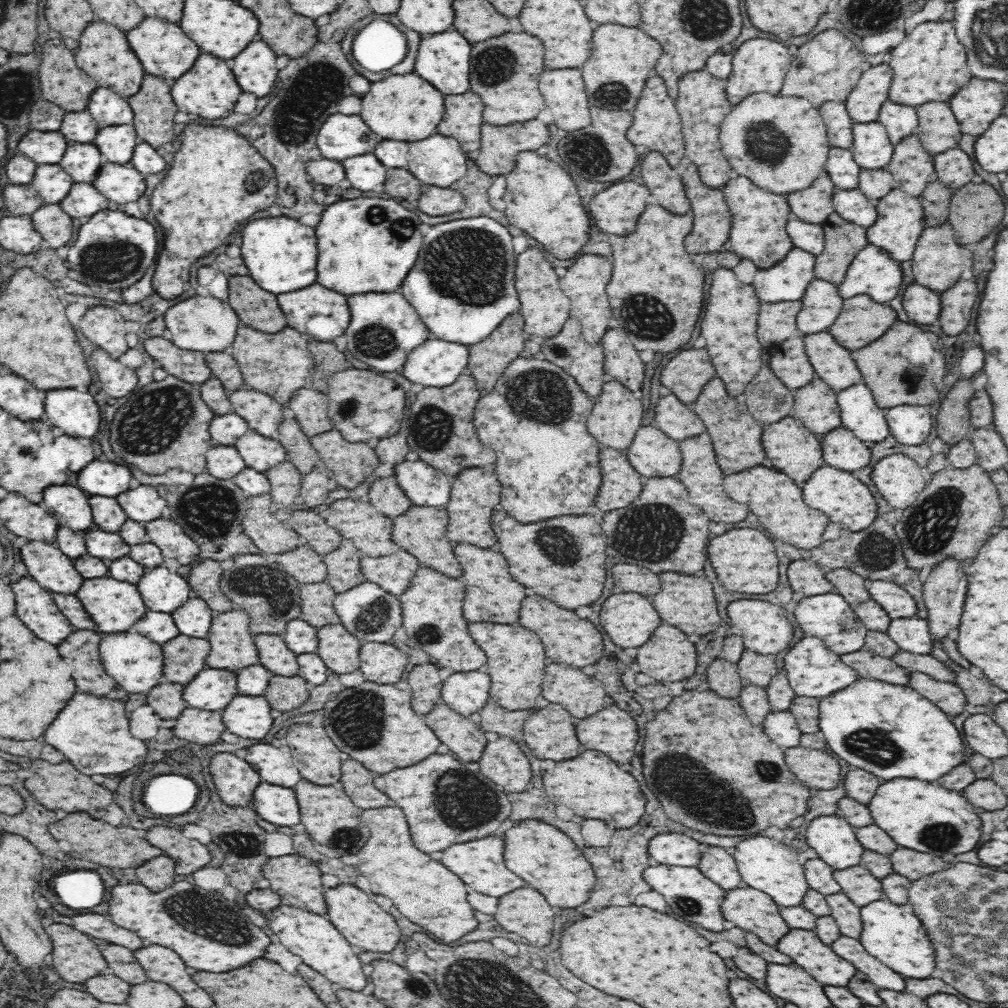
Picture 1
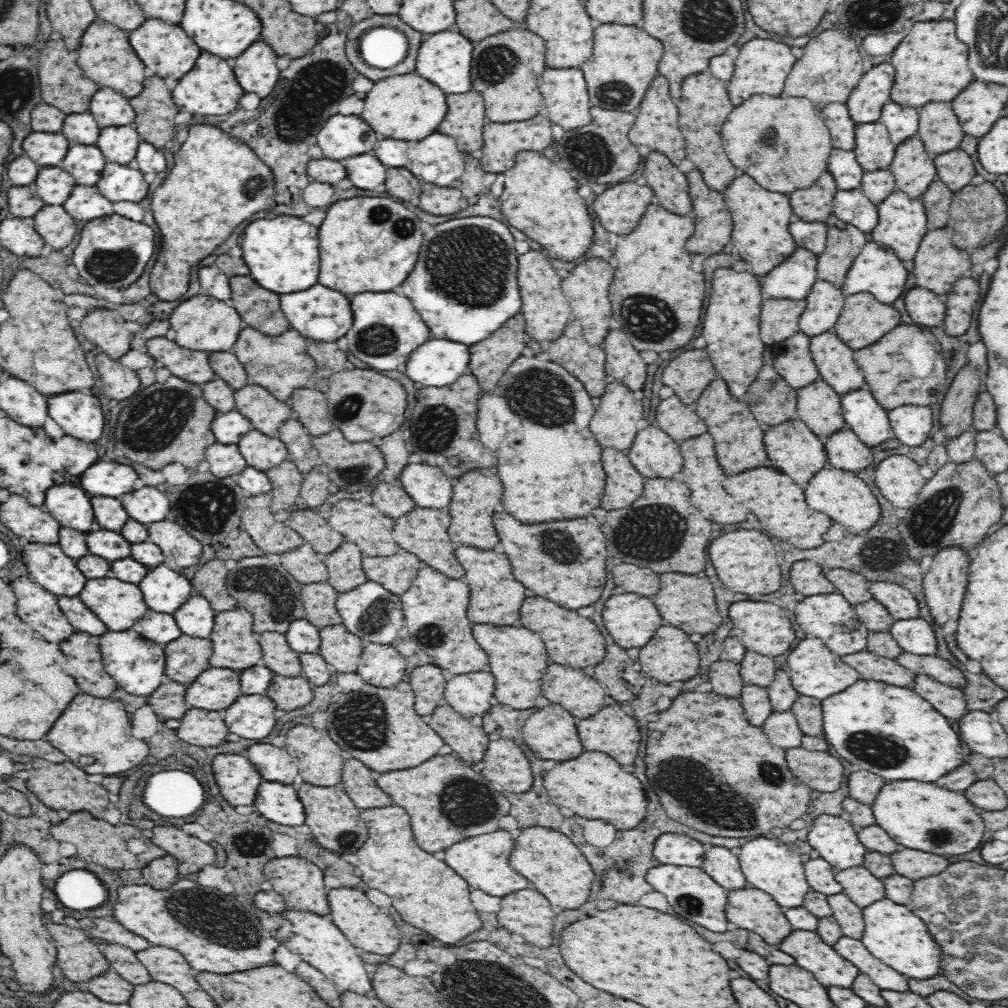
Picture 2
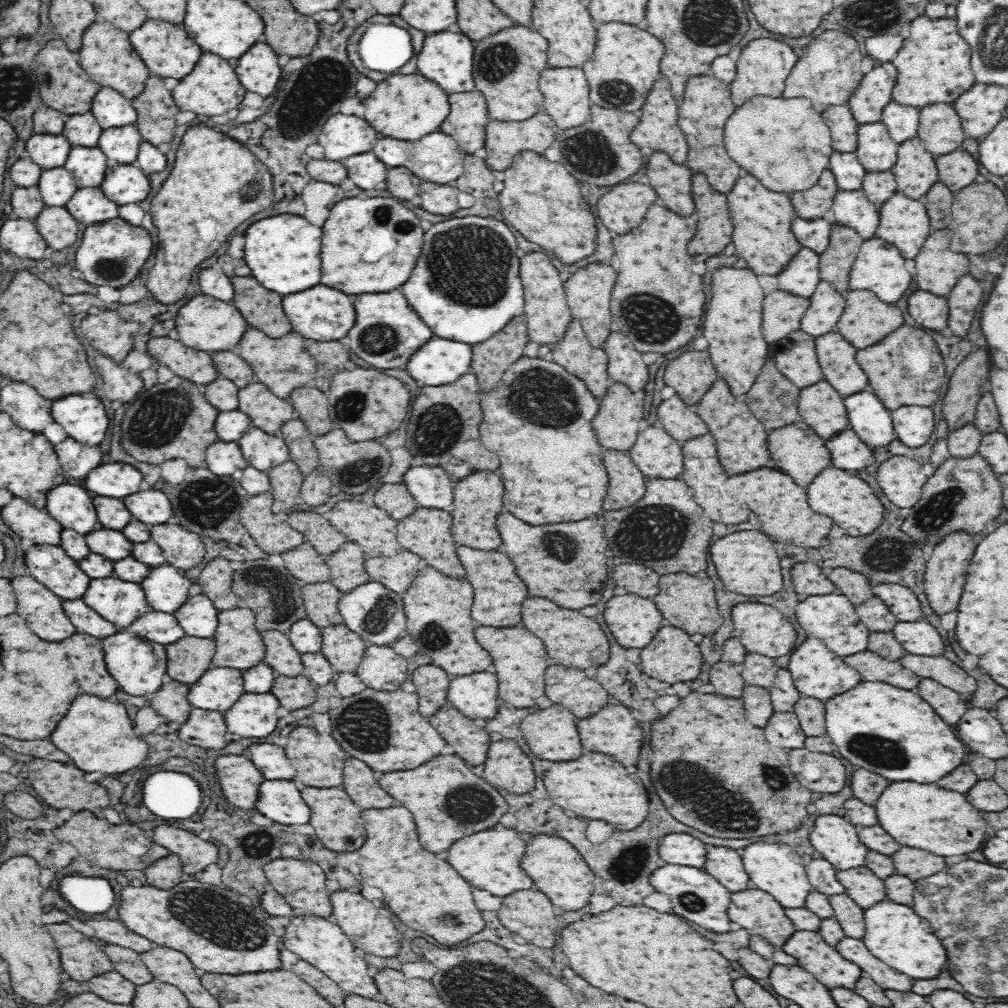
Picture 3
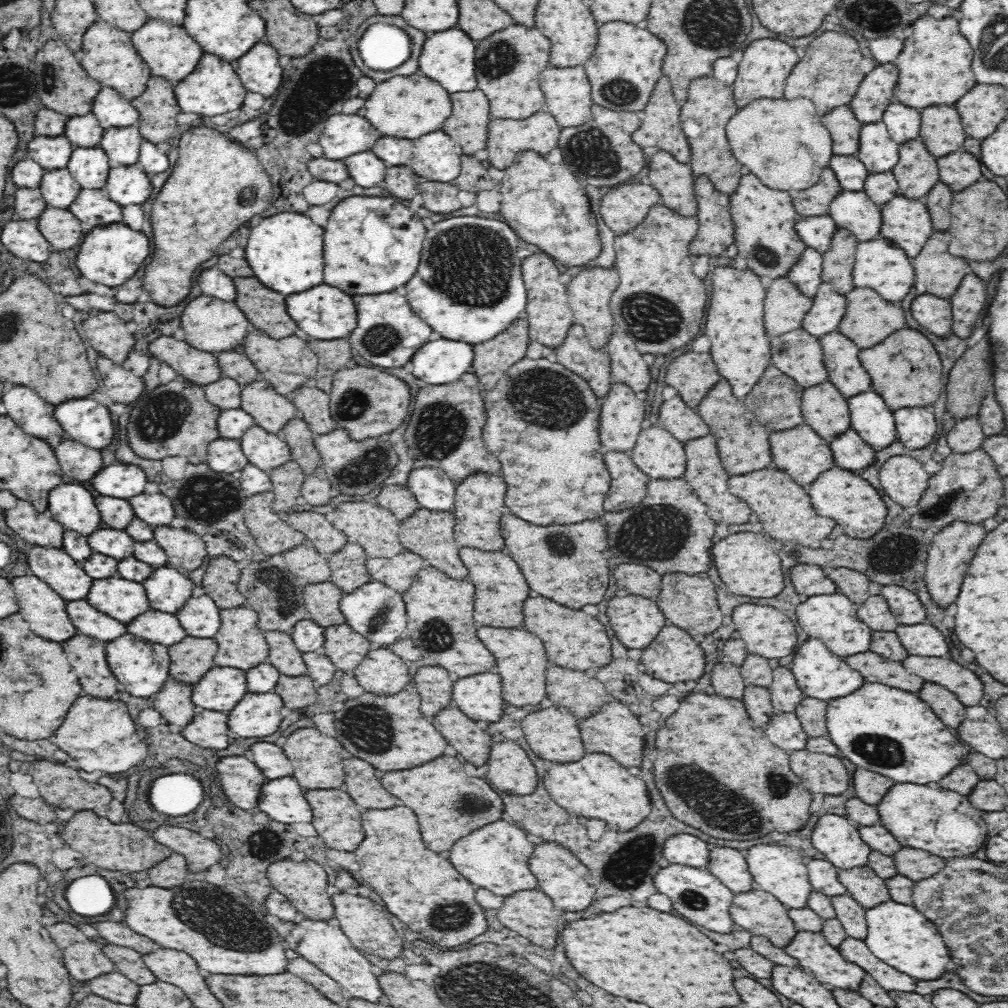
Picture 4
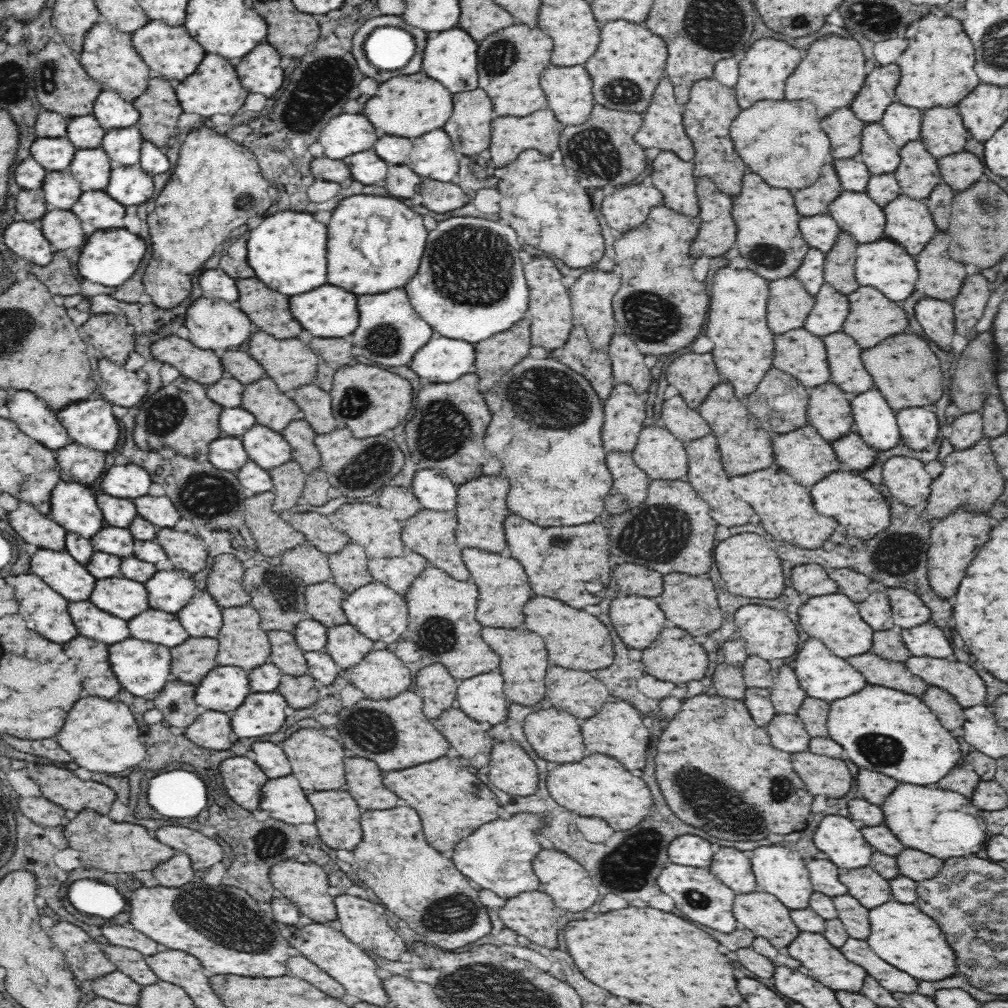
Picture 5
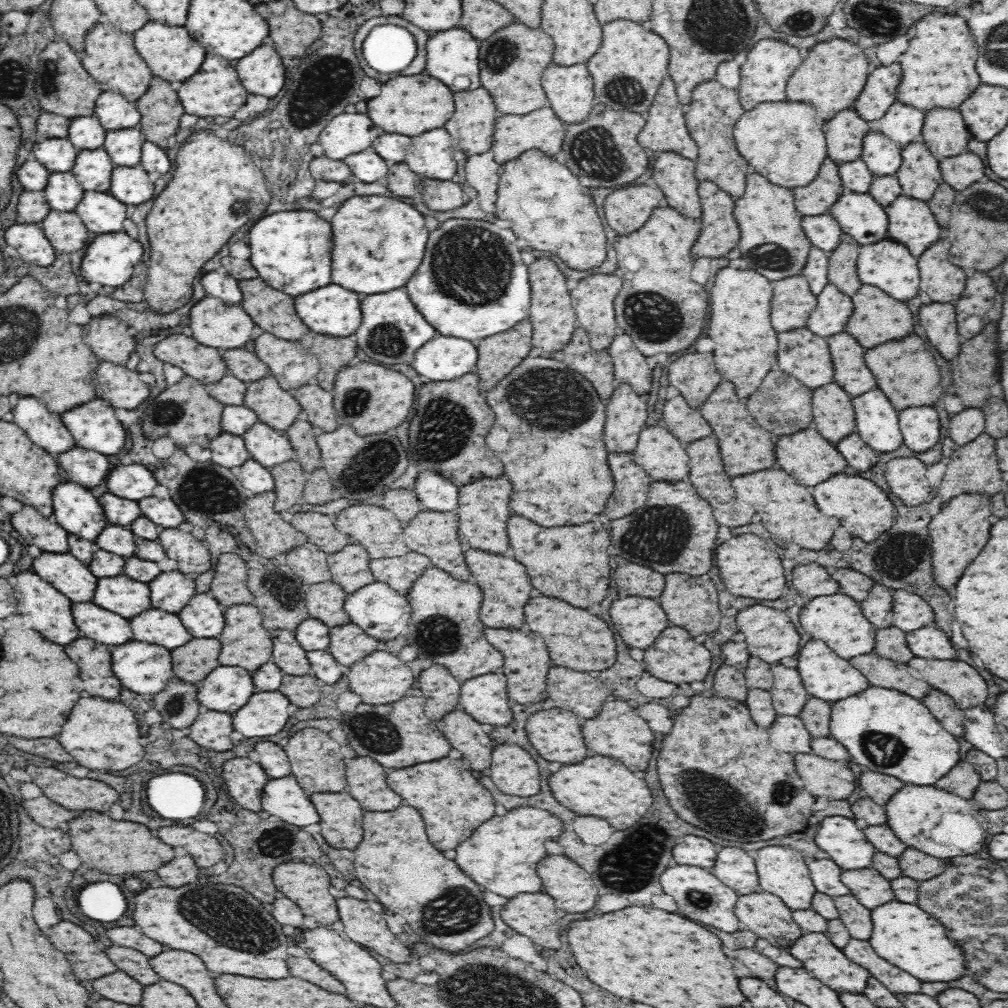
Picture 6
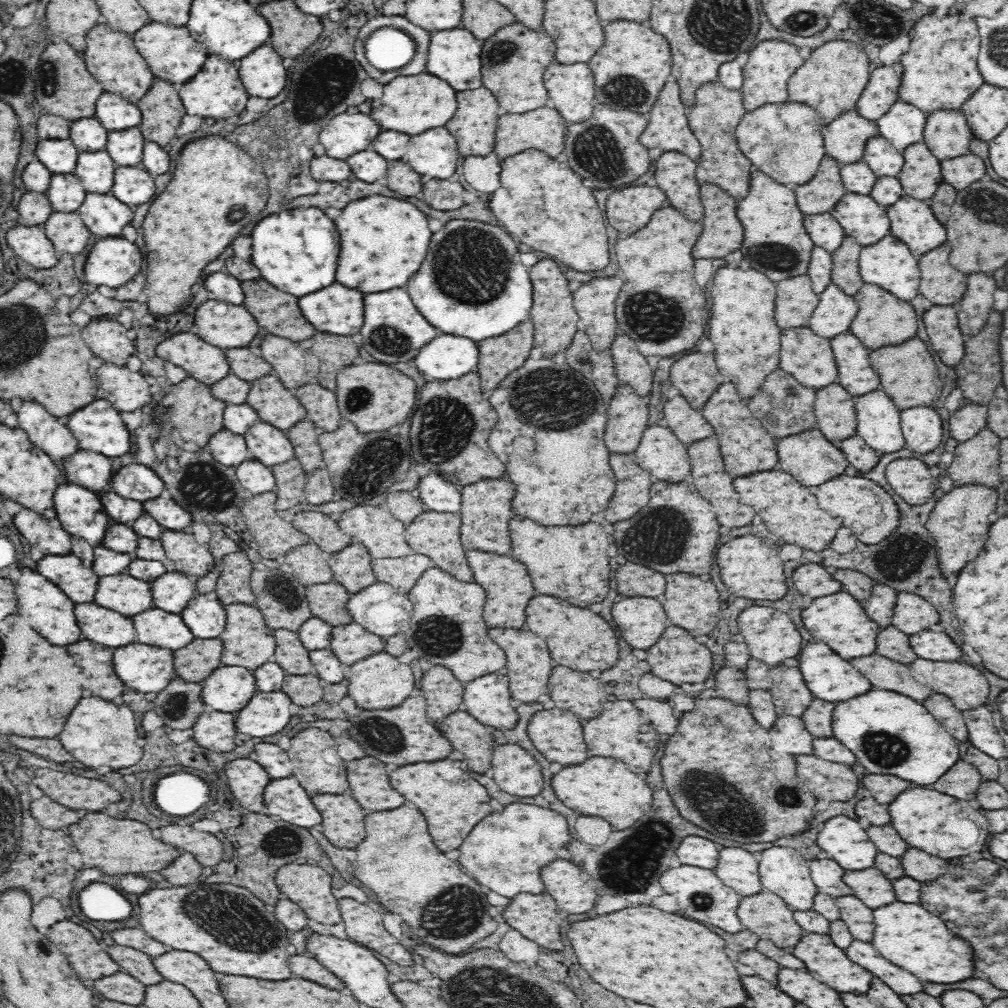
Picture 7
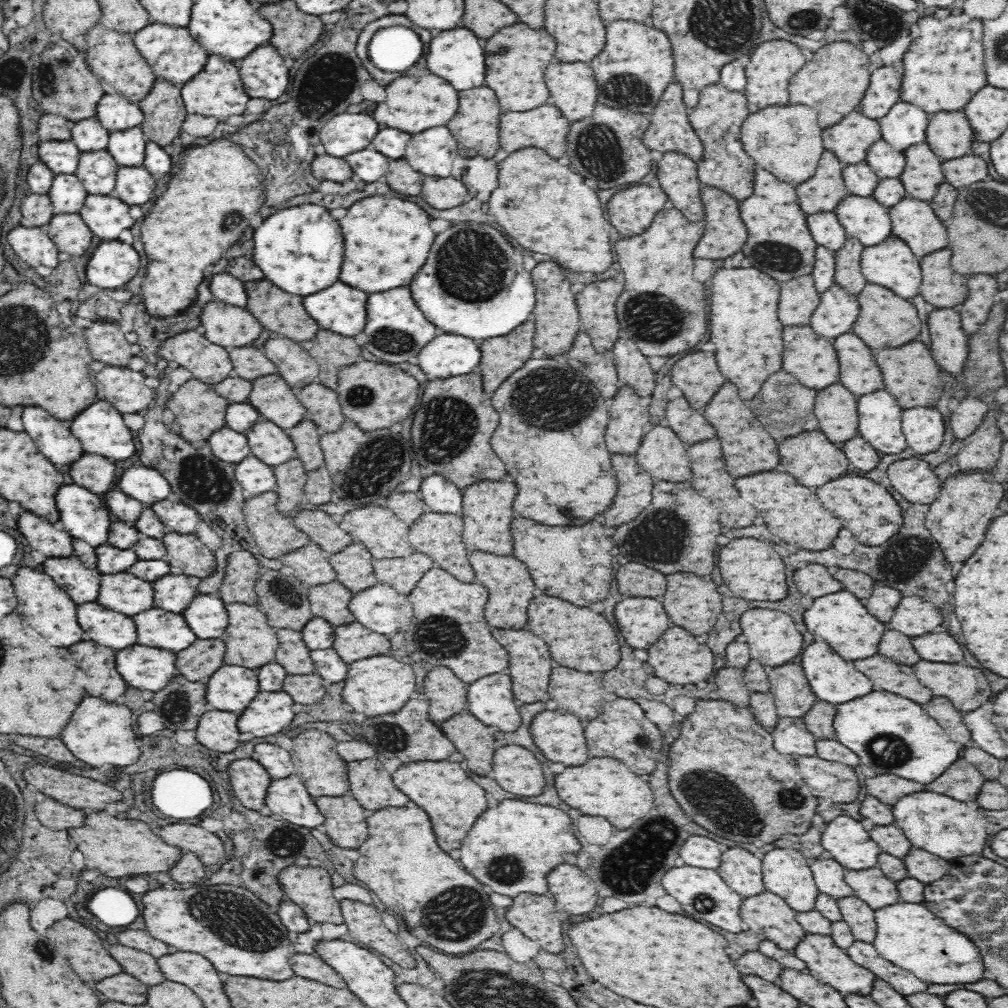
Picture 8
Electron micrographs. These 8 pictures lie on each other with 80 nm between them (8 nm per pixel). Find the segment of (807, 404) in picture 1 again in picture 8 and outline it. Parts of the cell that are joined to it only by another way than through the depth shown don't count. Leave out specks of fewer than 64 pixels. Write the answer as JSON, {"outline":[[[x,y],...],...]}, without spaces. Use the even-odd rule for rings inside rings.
{"outline":[[[840,384],[828,386],[816,395],[814,414],[821,430],[833,443],[846,442],[858,436],[856,396]]]}

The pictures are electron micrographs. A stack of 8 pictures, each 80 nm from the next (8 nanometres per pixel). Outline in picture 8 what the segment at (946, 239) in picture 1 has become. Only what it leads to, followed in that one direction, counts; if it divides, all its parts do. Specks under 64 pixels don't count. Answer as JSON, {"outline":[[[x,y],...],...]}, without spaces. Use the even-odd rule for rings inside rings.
{"outline":[[[940,250],[928,258],[920,258],[924,274],[920,294],[928,304],[936,308],[954,309],[964,304],[968,296],[966,278],[952,270],[950,258],[950,250]]]}

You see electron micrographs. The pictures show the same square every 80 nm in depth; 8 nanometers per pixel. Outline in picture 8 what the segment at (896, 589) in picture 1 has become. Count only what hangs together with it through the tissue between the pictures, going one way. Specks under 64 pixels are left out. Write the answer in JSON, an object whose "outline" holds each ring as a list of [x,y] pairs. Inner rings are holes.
{"outline":[[[918,595],[903,597],[890,620],[890,628],[910,636],[911,639],[930,634],[940,624],[940,610],[932,602]]]}

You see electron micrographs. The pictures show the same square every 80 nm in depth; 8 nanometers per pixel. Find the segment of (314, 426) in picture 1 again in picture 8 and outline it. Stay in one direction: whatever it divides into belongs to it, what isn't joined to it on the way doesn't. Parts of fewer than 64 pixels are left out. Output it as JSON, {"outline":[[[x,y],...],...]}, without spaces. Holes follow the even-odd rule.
{"outline":[[[312,382],[296,390],[296,396],[307,410],[307,419],[314,421],[322,433],[337,431],[342,426],[344,414],[332,387]]]}

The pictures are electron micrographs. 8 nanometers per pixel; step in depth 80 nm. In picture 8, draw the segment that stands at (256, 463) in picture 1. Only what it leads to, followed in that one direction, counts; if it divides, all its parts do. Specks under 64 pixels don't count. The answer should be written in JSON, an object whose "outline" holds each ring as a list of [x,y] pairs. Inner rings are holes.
{"outline":[[[268,419],[258,421],[245,430],[252,455],[256,455],[268,466],[276,466],[297,456],[295,444],[275,422]]]}

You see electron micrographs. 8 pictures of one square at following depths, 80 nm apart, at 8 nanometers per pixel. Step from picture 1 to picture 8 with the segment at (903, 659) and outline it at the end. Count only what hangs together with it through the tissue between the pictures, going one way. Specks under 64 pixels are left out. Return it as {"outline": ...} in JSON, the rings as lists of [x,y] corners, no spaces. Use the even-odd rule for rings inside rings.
{"outline":[[[922,660],[914,670],[922,686],[928,686],[936,696],[949,698],[964,714],[980,708],[990,698],[990,684],[978,668]]]}

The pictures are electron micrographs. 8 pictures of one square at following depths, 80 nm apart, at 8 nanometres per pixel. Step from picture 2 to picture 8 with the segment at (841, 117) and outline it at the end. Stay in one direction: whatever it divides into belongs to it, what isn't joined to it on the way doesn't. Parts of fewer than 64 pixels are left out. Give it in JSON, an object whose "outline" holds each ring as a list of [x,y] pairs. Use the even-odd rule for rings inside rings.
{"outline":[[[860,112],[848,114],[844,122],[822,134],[824,148],[832,150],[844,165],[865,162],[872,144],[883,138],[878,120],[870,120]]]}

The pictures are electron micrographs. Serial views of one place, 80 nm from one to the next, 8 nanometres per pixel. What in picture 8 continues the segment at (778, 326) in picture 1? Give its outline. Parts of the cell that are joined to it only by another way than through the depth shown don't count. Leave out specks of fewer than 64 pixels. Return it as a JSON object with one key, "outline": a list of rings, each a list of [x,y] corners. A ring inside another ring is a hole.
{"outline":[[[807,274],[782,284],[780,322],[784,326],[804,326],[810,322],[820,304],[821,292],[815,287],[814,277]]]}

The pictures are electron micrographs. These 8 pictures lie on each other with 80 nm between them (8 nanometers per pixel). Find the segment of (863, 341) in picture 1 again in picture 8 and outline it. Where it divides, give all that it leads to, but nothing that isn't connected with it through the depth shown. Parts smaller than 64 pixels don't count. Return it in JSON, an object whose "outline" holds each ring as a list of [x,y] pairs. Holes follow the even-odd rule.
{"outline":[[[867,283],[866,288],[863,288],[860,293],[857,299],[862,306],[862,314],[854,326],[854,332],[860,338],[864,338],[864,342],[868,342],[868,346],[872,346],[872,348],[898,348],[902,344],[912,342],[920,334],[922,322],[918,318],[914,304],[896,296],[892,290],[888,290],[884,286],[876,286],[874,283]]]}

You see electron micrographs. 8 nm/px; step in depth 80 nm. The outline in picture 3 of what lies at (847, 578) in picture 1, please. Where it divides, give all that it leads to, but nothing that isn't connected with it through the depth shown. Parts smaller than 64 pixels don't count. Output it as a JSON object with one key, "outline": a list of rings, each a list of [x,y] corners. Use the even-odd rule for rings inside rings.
{"outline":[[[823,567],[823,573],[834,583],[836,592],[850,598],[852,604],[862,604],[873,596],[870,580],[863,574],[844,567]]]}

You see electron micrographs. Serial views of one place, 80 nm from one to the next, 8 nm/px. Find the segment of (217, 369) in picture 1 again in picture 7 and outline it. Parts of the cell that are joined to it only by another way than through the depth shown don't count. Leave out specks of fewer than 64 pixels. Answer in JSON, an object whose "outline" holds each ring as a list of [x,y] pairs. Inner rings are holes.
{"outline":[[[228,348],[228,362],[238,378],[250,382],[272,372],[270,362],[256,356],[250,348]]]}

